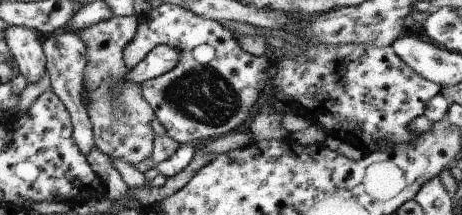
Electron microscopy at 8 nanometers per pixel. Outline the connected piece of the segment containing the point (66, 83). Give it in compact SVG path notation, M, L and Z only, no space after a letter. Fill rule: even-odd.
M57 31L42 39L42 50L46 55L46 73L50 77L49 90L52 91L63 102L72 119L73 137L78 148L86 155L94 147L92 123L86 112L82 101L84 89L83 76L87 63L86 47L83 40L75 31Z

